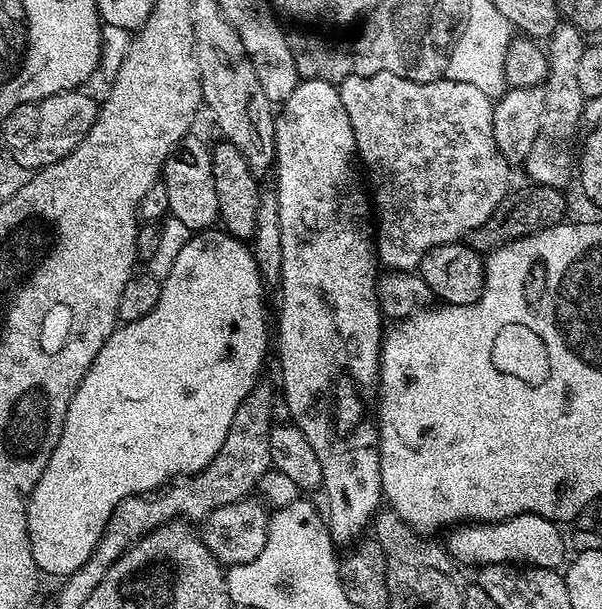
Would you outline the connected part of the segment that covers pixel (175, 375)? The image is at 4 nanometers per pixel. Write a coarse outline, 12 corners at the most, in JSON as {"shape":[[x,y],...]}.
{"shape":[[192,234],[101,345],[27,502],[66,577],[205,469],[267,359],[252,248]]}

